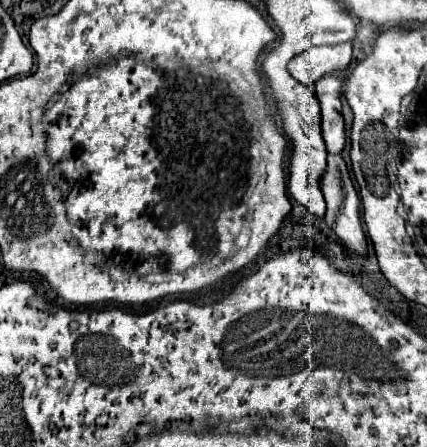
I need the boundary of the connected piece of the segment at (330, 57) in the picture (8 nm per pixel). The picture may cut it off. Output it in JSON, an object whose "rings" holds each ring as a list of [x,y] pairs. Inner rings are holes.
{"rings":[[[344,42],[336,46],[320,46],[302,52],[290,60],[288,70],[294,80],[312,88],[324,74],[334,70],[346,70],[350,60],[352,60],[352,42]]]}

